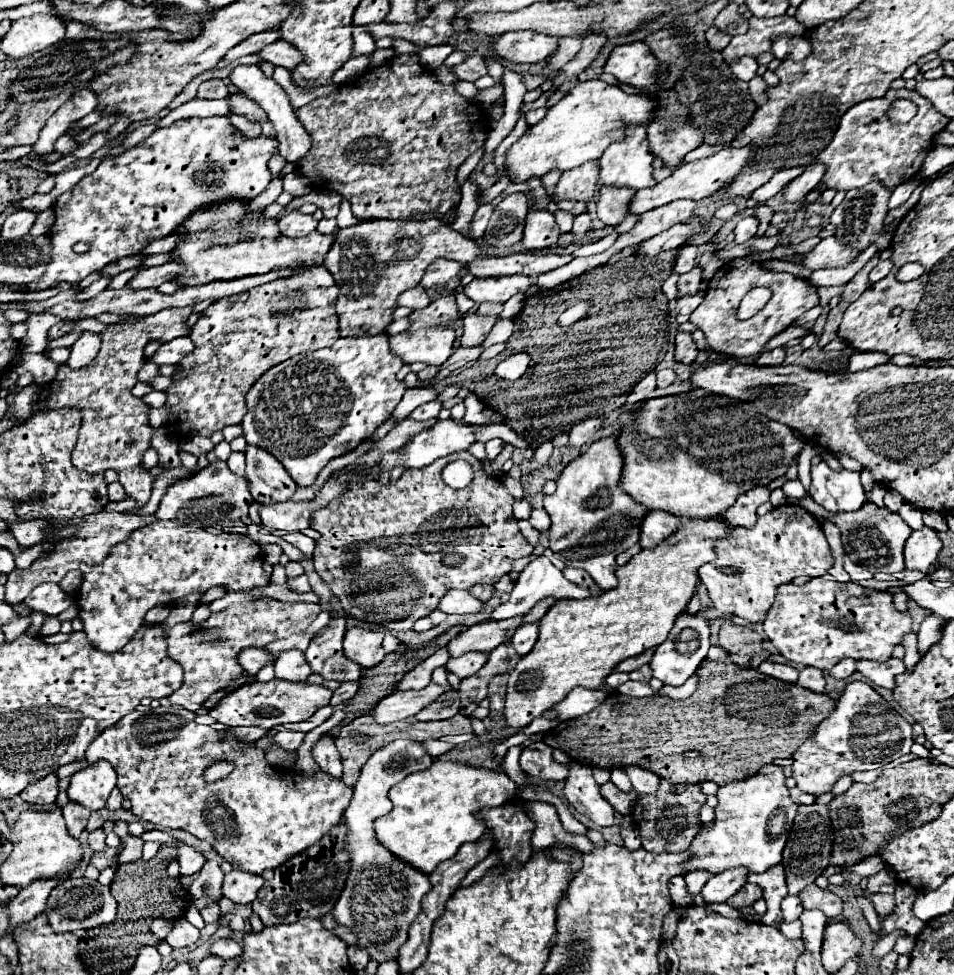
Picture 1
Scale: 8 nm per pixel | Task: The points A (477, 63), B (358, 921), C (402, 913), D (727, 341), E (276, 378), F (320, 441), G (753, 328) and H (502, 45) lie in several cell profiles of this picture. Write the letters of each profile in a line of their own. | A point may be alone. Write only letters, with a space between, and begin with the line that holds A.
A
B C
D G
E F
H

